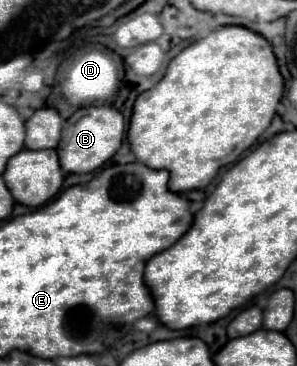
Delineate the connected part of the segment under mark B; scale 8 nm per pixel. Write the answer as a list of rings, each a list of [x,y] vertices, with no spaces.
[[[109,105],[79,109],[67,121],[69,123],[65,127],[63,139],[57,147],[59,163],[65,173],[91,173],[99,169],[103,163],[107,163],[115,155],[115,151],[121,147],[125,121],[123,121],[123,115]]]

